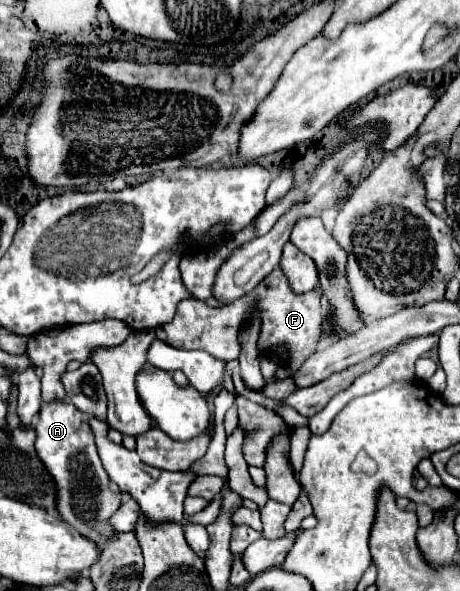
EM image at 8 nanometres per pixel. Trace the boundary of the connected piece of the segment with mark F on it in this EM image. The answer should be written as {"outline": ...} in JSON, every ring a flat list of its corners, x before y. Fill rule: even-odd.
{"outline":[[275,268,263,282,259,282,251,292,247,292,243,298,235,300,231,306,214,308,205,302,195,298,182,300,177,306,177,314,171,320,171,324,161,326,155,330,155,336,175,348,181,350,205,350,211,356,229,362,239,358,239,340,233,340,233,336,239,336,239,330,251,320,253,314,259,316,261,328,259,328,259,340,257,346,261,352,269,352,275,348,285,348,287,360,285,366,291,372,297,372,301,364,315,352,317,342,323,332,323,304,321,304,321,288,317,286,311,292,295,294,287,282,287,276,281,268]]}

